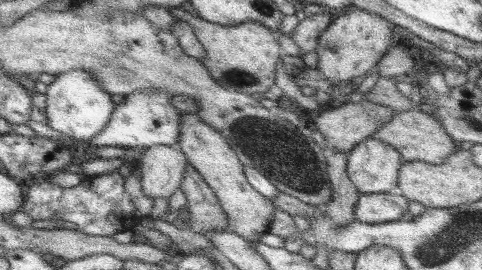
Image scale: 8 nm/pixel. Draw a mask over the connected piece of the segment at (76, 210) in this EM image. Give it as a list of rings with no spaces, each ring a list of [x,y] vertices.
[[[117,171],[85,177],[79,185],[62,188],[52,182],[36,180],[28,184],[28,193],[21,211],[33,220],[50,220],[60,216],[62,220],[76,225],[79,233],[113,238],[120,232],[132,231],[140,223],[136,217],[132,198],[124,190],[125,178]]]

